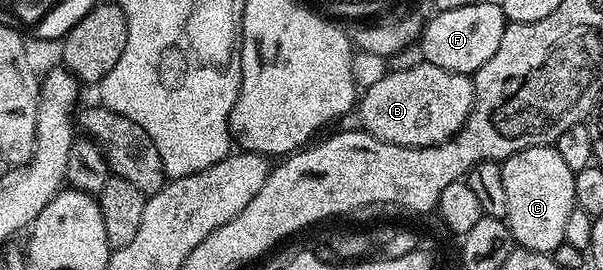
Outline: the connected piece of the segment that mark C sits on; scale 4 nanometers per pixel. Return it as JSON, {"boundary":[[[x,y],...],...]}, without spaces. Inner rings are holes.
{"boundary":[[[554,145],[549,146],[534,146],[533,148],[525,148],[521,152],[517,152],[513,156],[502,159],[501,165],[503,171],[501,172],[501,180],[505,184],[505,197],[507,202],[507,216],[506,224],[511,229],[511,237],[515,246],[524,246],[533,252],[545,252],[546,254],[554,254],[556,248],[563,243],[565,236],[565,224],[569,221],[569,212],[576,210],[575,204],[575,171],[570,170],[565,164],[565,160],[561,160],[561,152],[555,150]]]}

